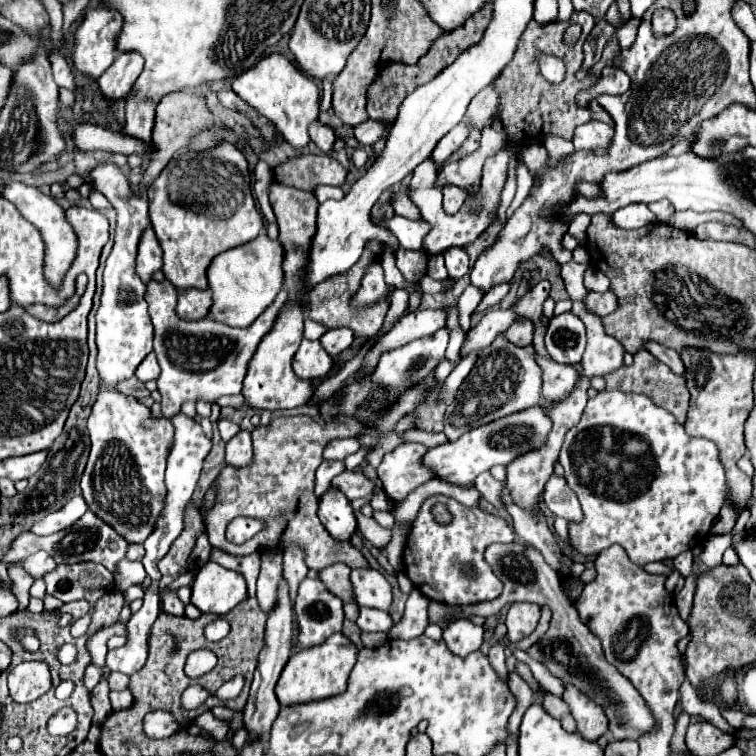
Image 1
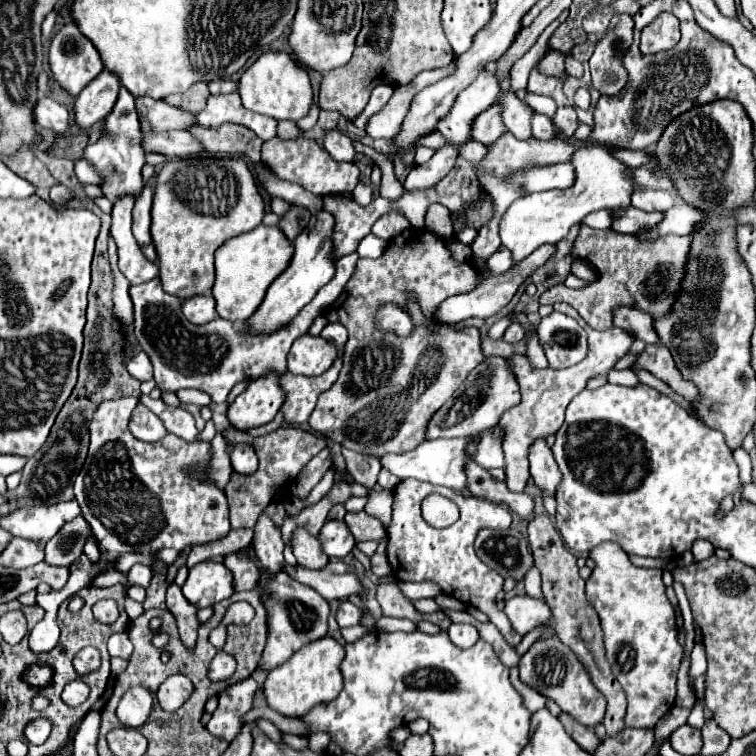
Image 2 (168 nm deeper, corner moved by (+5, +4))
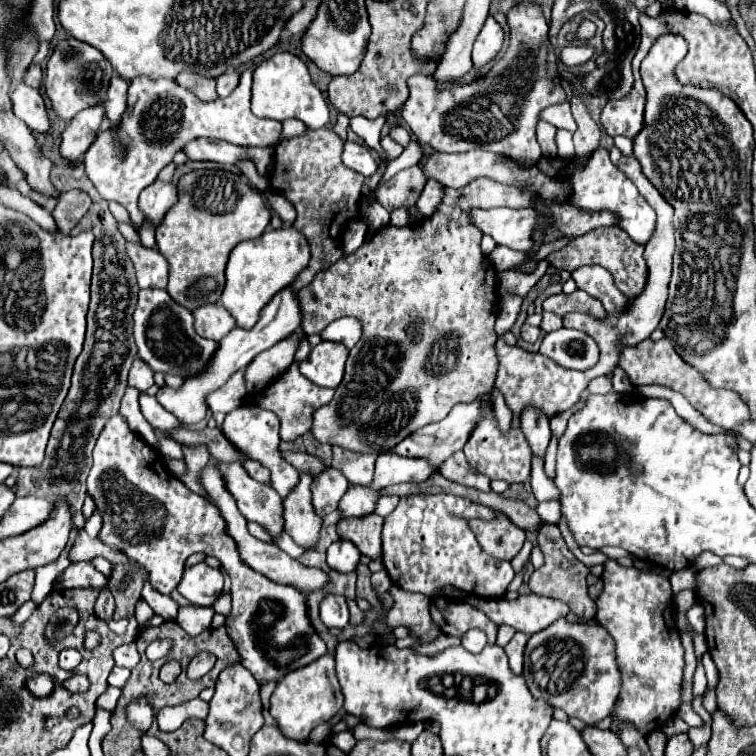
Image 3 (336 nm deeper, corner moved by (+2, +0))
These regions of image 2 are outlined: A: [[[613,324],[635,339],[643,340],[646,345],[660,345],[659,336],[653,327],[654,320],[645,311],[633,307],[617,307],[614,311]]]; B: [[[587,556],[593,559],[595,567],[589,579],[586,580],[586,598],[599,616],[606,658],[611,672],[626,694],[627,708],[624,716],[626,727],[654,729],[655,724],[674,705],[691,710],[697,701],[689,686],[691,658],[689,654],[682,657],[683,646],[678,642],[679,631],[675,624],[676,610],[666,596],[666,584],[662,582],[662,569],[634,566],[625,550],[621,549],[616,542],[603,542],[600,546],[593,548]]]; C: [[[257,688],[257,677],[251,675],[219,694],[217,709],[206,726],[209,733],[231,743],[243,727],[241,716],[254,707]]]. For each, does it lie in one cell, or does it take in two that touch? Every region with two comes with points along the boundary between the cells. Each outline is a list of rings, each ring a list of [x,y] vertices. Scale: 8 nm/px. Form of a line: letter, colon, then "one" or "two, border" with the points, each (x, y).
A: one
B: two, border (682, 657), (676, 671), (674, 704)
C: one

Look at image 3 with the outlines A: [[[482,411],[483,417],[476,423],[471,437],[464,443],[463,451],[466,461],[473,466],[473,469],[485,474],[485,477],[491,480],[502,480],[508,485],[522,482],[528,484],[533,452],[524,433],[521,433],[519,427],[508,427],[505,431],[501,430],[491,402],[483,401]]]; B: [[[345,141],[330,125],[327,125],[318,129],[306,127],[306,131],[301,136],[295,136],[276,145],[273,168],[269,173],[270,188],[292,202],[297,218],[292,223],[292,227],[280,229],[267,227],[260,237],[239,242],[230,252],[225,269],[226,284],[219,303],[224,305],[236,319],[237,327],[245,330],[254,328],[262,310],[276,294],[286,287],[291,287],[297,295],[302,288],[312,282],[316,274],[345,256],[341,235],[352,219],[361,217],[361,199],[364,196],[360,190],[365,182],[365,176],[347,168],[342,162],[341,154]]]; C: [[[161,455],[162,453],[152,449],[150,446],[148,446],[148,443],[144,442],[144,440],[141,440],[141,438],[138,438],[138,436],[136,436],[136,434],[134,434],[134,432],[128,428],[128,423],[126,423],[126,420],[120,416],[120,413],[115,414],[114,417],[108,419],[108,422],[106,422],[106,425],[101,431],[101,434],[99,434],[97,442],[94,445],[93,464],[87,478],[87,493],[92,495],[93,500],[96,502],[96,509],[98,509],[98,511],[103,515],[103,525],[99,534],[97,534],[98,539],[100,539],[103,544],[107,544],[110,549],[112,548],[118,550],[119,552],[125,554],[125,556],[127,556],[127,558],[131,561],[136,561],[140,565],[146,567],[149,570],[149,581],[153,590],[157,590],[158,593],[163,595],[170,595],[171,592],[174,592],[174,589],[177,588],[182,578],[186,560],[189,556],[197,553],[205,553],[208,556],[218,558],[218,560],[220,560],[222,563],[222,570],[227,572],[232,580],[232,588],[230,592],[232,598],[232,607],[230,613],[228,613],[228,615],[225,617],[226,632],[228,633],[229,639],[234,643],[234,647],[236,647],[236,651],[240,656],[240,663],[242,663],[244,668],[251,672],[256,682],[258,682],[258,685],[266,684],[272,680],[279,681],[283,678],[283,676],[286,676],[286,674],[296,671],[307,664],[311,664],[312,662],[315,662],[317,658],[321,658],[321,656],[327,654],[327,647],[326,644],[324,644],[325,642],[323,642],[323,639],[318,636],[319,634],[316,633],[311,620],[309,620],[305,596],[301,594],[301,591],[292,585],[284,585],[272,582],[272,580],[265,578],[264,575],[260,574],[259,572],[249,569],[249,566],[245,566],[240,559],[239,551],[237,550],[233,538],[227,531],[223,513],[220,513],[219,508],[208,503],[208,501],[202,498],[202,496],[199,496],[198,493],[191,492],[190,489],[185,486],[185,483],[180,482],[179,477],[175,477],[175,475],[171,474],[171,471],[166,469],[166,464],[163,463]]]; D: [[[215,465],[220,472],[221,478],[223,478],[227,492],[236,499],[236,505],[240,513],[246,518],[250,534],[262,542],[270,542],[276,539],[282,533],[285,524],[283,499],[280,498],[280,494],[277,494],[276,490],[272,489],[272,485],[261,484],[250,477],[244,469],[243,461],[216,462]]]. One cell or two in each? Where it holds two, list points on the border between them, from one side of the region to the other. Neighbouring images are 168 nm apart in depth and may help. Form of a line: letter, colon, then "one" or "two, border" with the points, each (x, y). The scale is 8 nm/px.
A: one
B: two, border (292, 227), (295, 227), (307, 240), (310, 259), (295, 277), (291, 286)
C: one
D: two, border (247, 521), (257, 521), (273, 539)

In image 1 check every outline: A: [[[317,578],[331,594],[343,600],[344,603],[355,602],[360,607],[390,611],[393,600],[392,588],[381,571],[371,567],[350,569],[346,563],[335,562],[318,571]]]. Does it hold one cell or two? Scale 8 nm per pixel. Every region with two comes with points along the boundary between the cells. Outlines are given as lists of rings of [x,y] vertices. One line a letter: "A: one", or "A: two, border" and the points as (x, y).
A: two, border (351, 569), (348, 578), (350, 592), (355, 601)

